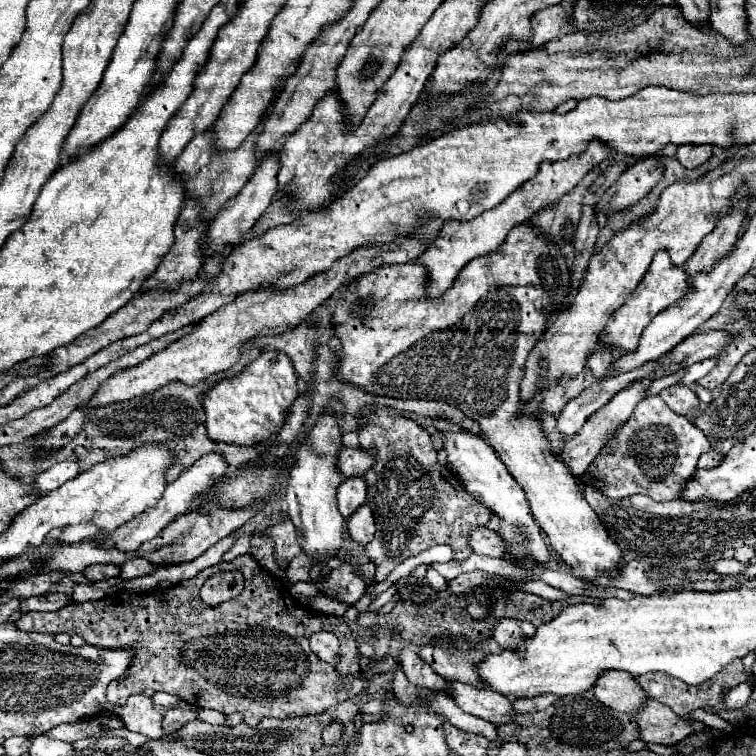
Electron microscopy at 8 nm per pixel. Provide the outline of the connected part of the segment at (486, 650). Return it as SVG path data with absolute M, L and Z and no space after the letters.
M496 640L480 642L480 646L476 646L476 650L470 650L466 656L464 654L450 656L446 650L434 648L428 644L428 646L420 648L420 658L428 666L432 666L432 670L436 674L440 674L446 680L458 680L458 682L470 684L474 688L486 688L486 684L480 680L476 664L482 662L484 656L488 656L492 652L500 652L500 646Z

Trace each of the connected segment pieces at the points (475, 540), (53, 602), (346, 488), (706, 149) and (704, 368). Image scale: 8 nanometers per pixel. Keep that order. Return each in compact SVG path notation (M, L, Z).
M486 526L474 528L468 544L472 548L474 554L484 554L484 556L492 556L492 558L504 558L506 556L506 548L500 542L500 536L492 530L488 530Z
M46 594L46 596L32 596L32 598L26 598L26 600L20 600L20 612L26 614L30 610L58 610L58 608L64 608L66 604L70 602L70 598L66 594Z
M348 478L336 490L338 510L344 518L354 514L366 502L366 486L364 478Z
M684 144L678 148L678 162L684 168L700 168L704 162L708 162L708 158L712 156L712 146L692 146L692 144Z
M714 357L689 366L680 383L687 386L694 384L695 381L699 380L699 378L710 372L710 370L716 366L717 362L717 357Z

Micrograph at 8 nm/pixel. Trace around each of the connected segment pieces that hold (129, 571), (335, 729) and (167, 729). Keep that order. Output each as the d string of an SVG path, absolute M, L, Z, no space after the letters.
M132 558L132 560L124 562L120 578L128 580L128 578L136 578L136 576L144 576L144 574L140 574L140 562L136 562L136 558Z
M330 724L330 726L324 730L324 744L326 744L326 746L336 744L340 738L342 738L342 726Z
M170 708L164 714L164 736L174 734L176 730L180 730L180 726L184 726L186 722L194 720L194 710L182 710L182 708Z

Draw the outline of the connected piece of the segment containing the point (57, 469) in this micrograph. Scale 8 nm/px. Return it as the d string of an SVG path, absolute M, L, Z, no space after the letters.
M60 462L60 464L54 464L52 468L48 468L46 472L38 474L34 478L34 490L40 496L46 496L48 492L60 488L64 482L68 482L74 476L78 476L78 464L76 462Z

